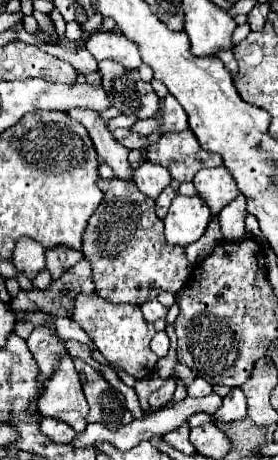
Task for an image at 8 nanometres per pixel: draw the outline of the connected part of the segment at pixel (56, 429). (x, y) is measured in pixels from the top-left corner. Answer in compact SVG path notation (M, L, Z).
M43 418L41 420L41 432L45 436L49 436L53 442L59 442L59 444L69 444L73 442L73 438L77 436L71 426L67 426L65 422L61 420L55 420L55 418Z

